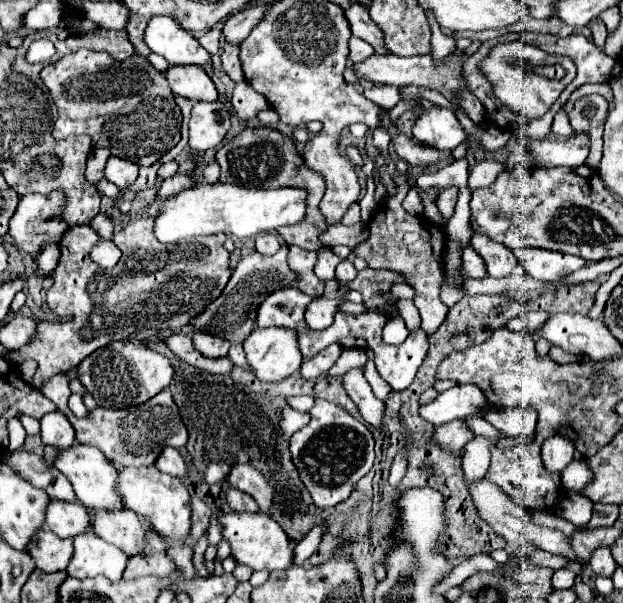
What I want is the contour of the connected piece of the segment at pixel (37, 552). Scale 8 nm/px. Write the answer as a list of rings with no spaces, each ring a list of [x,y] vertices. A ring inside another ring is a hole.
[[[42,529],[36,533],[32,545],[28,547],[28,553],[32,555],[34,563],[38,569],[44,573],[56,573],[56,571],[66,571],[68,563],[72,561],[74,549],[72,549],[72,539],[60,539],[48,529]]]

